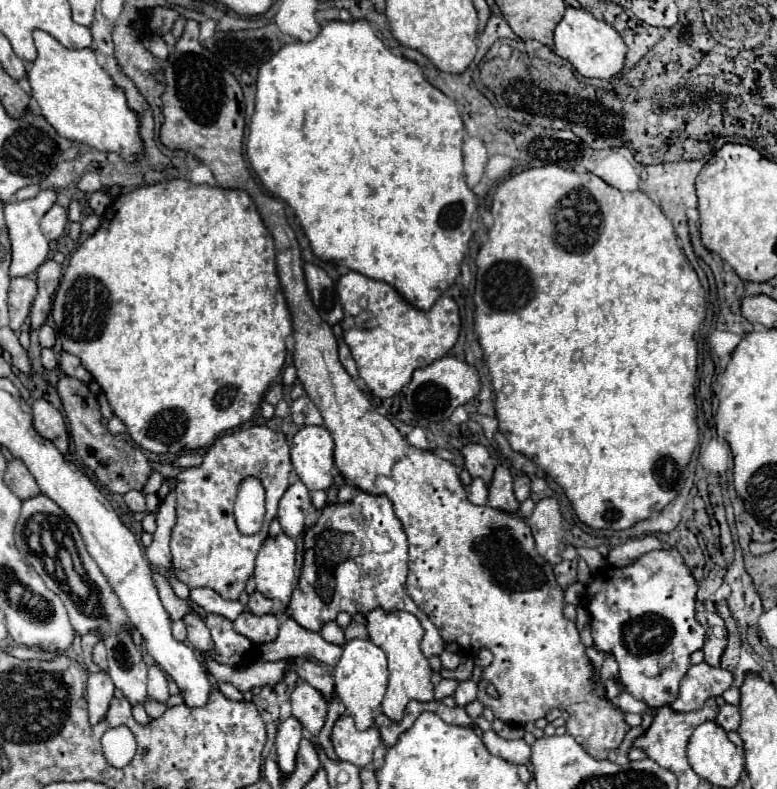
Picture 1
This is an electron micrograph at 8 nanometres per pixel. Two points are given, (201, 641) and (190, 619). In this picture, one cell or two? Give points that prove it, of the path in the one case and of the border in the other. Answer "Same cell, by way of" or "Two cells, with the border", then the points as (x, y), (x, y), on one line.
Same cell, by way of (199, 629)

